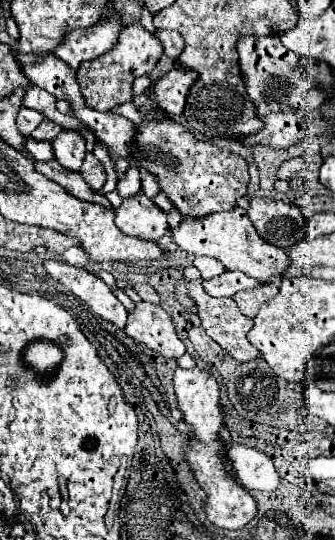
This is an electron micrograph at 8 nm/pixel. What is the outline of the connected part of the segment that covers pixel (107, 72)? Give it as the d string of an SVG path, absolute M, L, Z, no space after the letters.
M132 21L130 25L126 25L114 49L106 51L102 57L96 57L94 61L84 61L76 71L78 85L86 99L86 105L92 109L110 111L116 105L132 101L132 81L140 75L148 75L158 63L160 55L162 55L162 43L154 33L146 31L140 21Z

